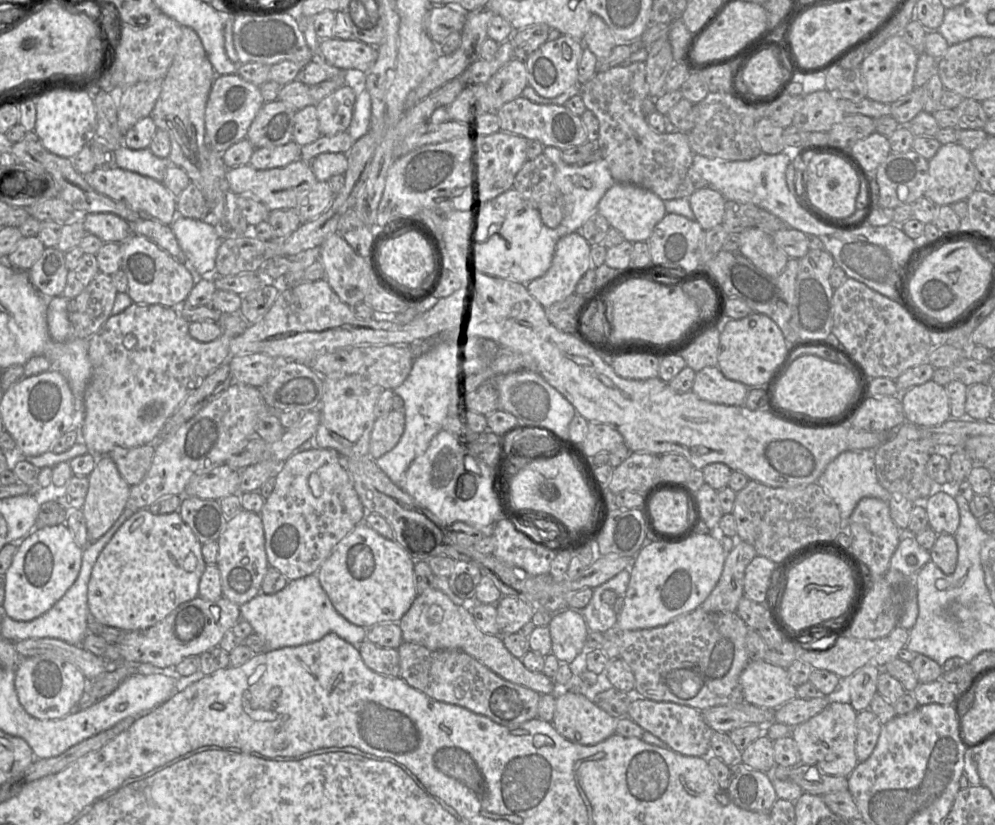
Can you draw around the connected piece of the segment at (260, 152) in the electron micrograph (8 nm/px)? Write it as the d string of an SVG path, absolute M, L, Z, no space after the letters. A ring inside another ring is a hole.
M294 141L282 146L255 149L249 164L257 170L269 170L286 166L301 157L301 147Z

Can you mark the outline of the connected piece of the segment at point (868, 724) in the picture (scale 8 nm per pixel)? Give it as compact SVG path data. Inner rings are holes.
M869 709L857 713L855 752L859 762L868 759L873 752L880 735L881 727L881 722Z

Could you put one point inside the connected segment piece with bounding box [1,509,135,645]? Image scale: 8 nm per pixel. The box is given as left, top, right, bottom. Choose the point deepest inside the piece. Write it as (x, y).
(68, 620)

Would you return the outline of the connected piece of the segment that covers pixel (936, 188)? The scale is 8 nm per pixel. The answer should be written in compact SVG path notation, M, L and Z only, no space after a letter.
M958 143L942 145L929 159L924 196L937 206L966 200L978 189L979 174L971 151Z

